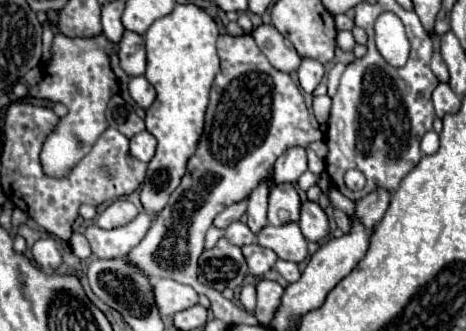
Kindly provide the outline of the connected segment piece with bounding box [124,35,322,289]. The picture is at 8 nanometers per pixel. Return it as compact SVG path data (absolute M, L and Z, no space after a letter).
M220 35L218 37L218 55L220 55L220 75L216 77L210 93L210 105L206 111L206 127L202 139L198 143L196 153L188 161L188 171L180 183L180 187L172 193L168 207L158 215L158 219L148 229L146 237L138 247L130 251L124 259L138 265L150 279L152 277L172 277L174 281L200 287L196 279L198 257L204 251L204 237L214 217L224 211L228 205L246 199L262 179L270 177L274 161L290 147L304 147L312 141L322 139L322 133L312 127L310 113L306 109L302 91L292 81L288 73L282 73L270 65L264 53L256 47L252 35Z

